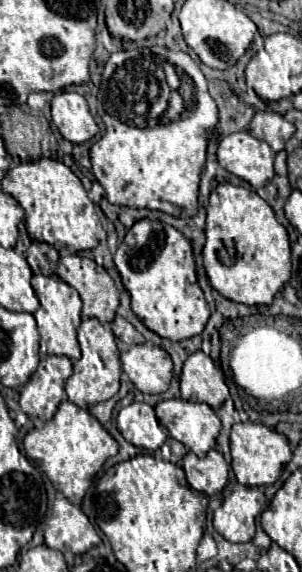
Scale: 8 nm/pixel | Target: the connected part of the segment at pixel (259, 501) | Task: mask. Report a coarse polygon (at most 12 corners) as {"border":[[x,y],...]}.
{"border":[[236,485],[214,511],[230,543],[252,541],[266,497]]}

